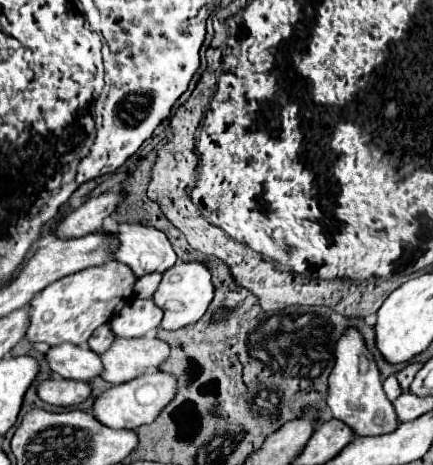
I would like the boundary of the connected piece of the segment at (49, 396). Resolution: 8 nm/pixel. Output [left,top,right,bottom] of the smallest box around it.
[38,378,92,406]

